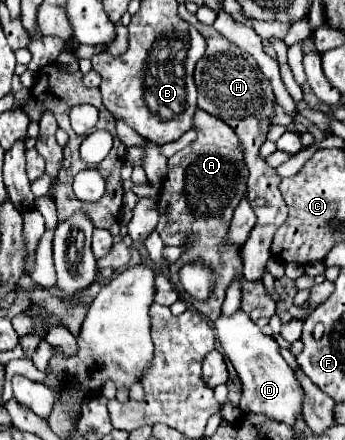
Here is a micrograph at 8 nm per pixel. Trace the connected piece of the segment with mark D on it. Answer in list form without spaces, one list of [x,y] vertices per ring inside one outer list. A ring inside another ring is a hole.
[[[237,309],[233,315],[219,315],[219,319],[213,323],[217,331],[217,339],[225,351],[225,355],[231,359],[239,379],[241,379],[241,403],[239,409],[243,413],[265,413],[273,419],[279,419],[281,423],[295,423],[295,417],[301,413],[303,403],[303,389],[293,373],[293,369],[285,363],[285,359],[279,355],[279,345],[273,337],[267,337],[261,333],[261,329],[245,315],[243,309]]]

